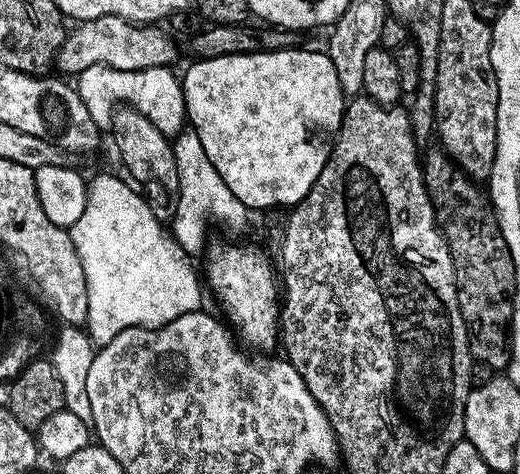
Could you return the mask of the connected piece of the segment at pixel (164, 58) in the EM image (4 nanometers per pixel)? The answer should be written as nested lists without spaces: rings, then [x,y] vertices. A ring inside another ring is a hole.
[[[102,16],[89,22],[79,23],[75,28],[77,30],[73,34],[71,31],[65,37],[62,48],[56,54],[54,63],[55,69],[65,70],[65,72],[60,71],[65,75],[79,76],[86,68],[94,68],[95,66],[109,66],[119,70],[141,70],[142,68],[158,68],[159,66],[171,67],[172,61],[176,58],[175,44],[160,31],[160,28],[152,24],[127,22],[126,19],[118,16]]]

